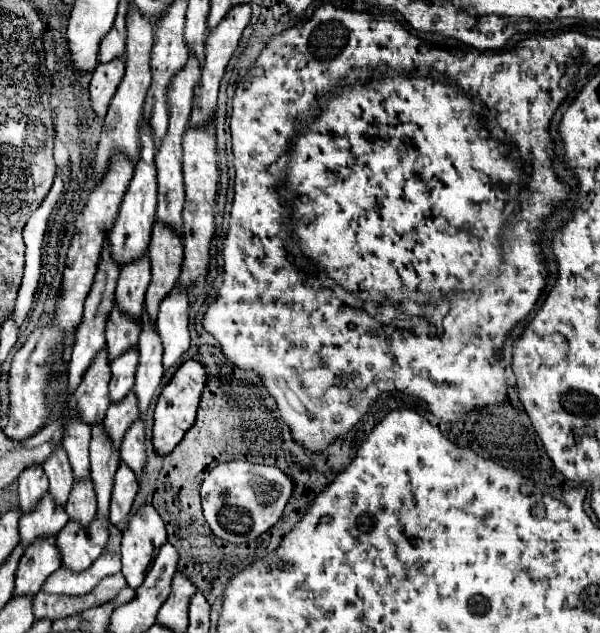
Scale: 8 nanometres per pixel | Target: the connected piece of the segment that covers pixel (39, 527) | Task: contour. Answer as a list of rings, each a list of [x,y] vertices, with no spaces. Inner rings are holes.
[[[52,494],[46,496],[34,506],[30,514],[20,516],[20,542],[28,548],[36,538],[56,536],[58,530],[68,522],[68,514],[64,506],[58,506]]]

